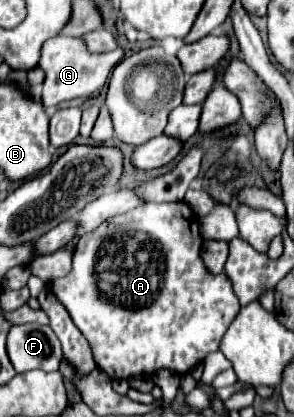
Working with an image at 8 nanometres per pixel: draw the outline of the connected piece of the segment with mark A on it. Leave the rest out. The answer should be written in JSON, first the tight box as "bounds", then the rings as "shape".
{"bounds":[52,203,240,379],"shape":[[[146,203],[136,207],[136,211],[128,211],[120,217],[110,219],[108,223],[100,225],[96,231],[84,235],[78,245],[76,245],[76,253],[74,253],[74,265],[72,271],[66,277],[54,279],[52,281],[52,291],[54,295],[60,299],[60,303],[68,309],[74,325],[82,331],[82,335],[88,339],[92,353],[94,353],[94,361],[98,365],[98,369],[102,369],[110,379],[130,379],[134,375],[152,375],[158,369],[170,369],[176,373],[188,373],[192,371],[208,353],[216,351],[220,345],[220,339],[224,335],[224,331],[228,329],[228,325],[232,323],[232,319],[238,315],[240,311],[240,303],[234,295],[232,283],[230,279],[220,273],[220,275],[212,275],[206,271],[202,259],[200,259],[200,247],[202,247],[202,235],[200,235],[200,223],[198,217],[194,215],[194,211],[186,205],[186,203]]]}

